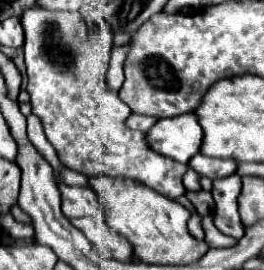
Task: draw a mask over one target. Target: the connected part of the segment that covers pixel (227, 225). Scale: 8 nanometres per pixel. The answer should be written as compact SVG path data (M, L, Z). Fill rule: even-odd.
M236 173L212 181L212 197L216 203L212 219L224 235L230 235L234 239L240 239L244 235L244 225L240 221L236 207L240 187L242 187L242 179Z

